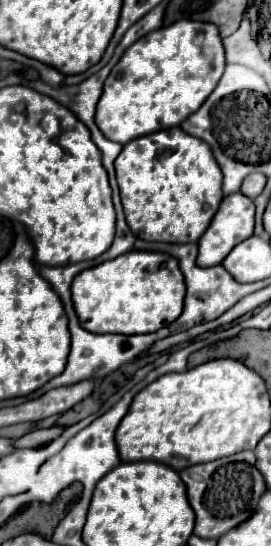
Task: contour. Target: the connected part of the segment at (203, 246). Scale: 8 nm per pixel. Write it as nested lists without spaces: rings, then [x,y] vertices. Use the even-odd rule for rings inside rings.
[[[242,192],[224,196],[208,230],[198,240],[198,266],[220,264],[230,250],[250,238],[254,230],[254,202]]]

